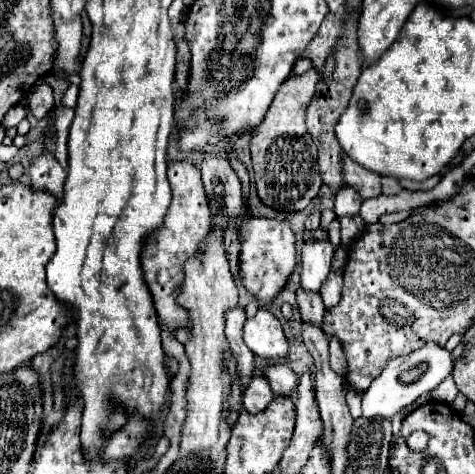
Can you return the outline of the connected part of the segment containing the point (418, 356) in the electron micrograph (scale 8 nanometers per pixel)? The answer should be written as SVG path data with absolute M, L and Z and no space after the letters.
M427 342L423 348L415 350L413 354L391 358L389 364L383 368L383 372L379 374L379 378L375 378L369 390L363 394L363 416L393 418L397 412L401 412L401 408L413 404L421 394L437 388L453 372L453 364L455 360L451 350L447 350L437 342Z

